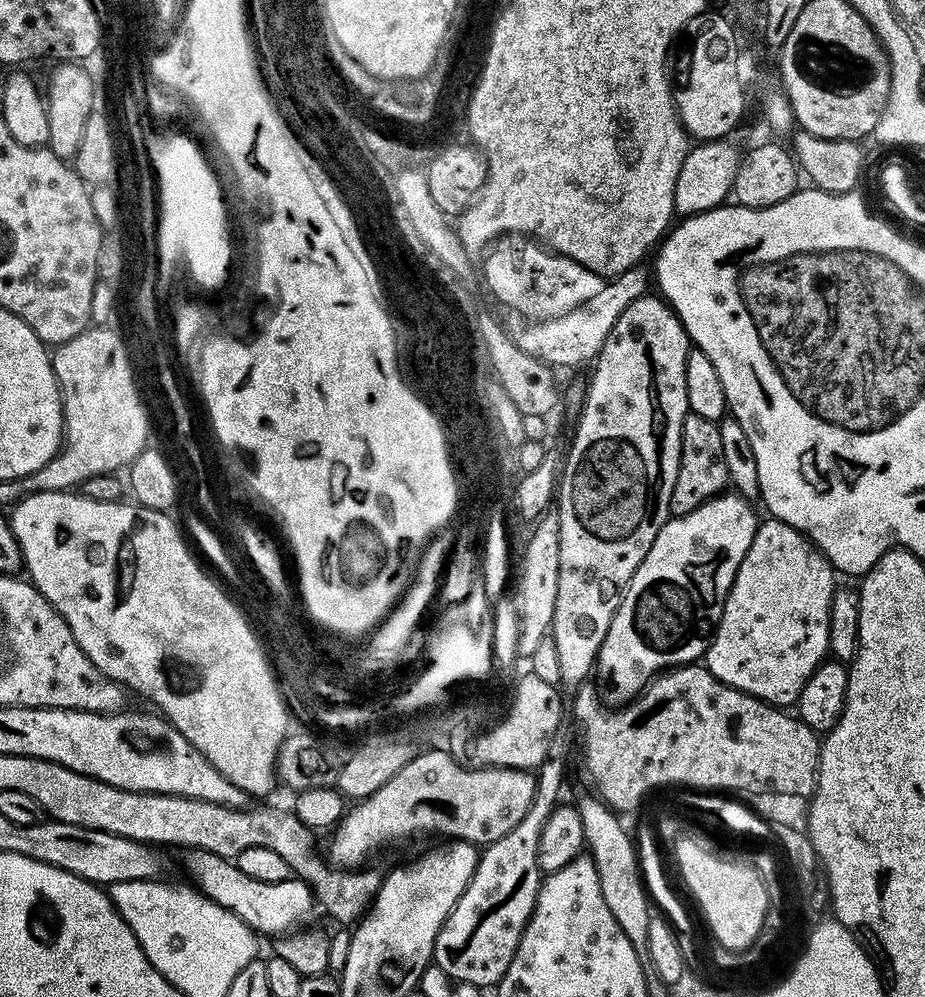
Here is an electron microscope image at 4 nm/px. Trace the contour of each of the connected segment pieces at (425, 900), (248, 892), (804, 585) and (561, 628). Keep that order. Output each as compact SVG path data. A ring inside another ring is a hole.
M449 839L445 848L436 848L421 860L396 868L383 877L380 889L362 919L355 925L350 942L350 954L346 954L346 966L342 976L348 980L412 980L419 981L421 974L433 963L435 938L444 920L455 908L459 896L466 890L471 876L478 866L480 852L477 845L464 840Z
M191 846L185 847L184 868L196 879L195 885L209 900L230 910L247 928L261 937L279 938L293 930L312 912L314 893L309 884L299 878L289 878L282 882L258 882L247 874L242 874L231 859Z
M768 518L765 524L763 521L756 529L750 550L746 550L746 558L742 558L742 566L736 571L732 588L724 599L720 622L708 642L706 667L710 674L726 686L757 696L767 704L795 705L802 686L806 686L814 670L829 655L828 623L830 602L838 587L836 579L837 573L824 553L797 528L775 518Z
M645 294L630 302L626 310L622 310L622 318L614 322L614 330L606 338L602 350L597 354L591 365L592 377L588 380L584 403L579 409L580 421L576 424L576 433L572 436L572 445L568 448L568 457L562 460L562 471L558 476L558 504L560 509L560 541L558 542L558 598L554 602L554 614L552 615L552 627L550 635L554 647L558 650L558 674L560 684L569 684L572 690L579 689L585 683L588 675L593 675L598 664L600 647L610 630L610 622L620 605L620 599L628 588L630 578L634 578L634 570L646 558L654 538L658 538L658 530L670 518L672 507L670 498L674 494L674 482L678 482L678 466L680 465L680 447L682 446L682 426L684 417L689 415L688 395L686 394L686 358L690 351L690 341L682 322L672 311L671 304L656 294Z

